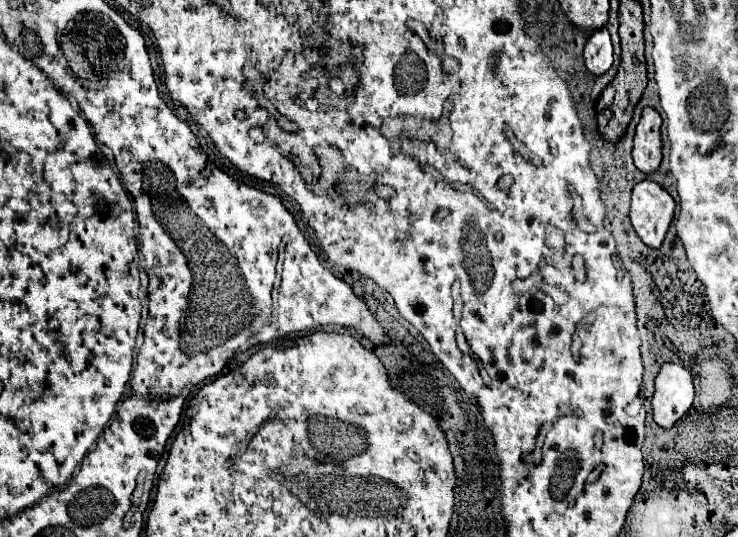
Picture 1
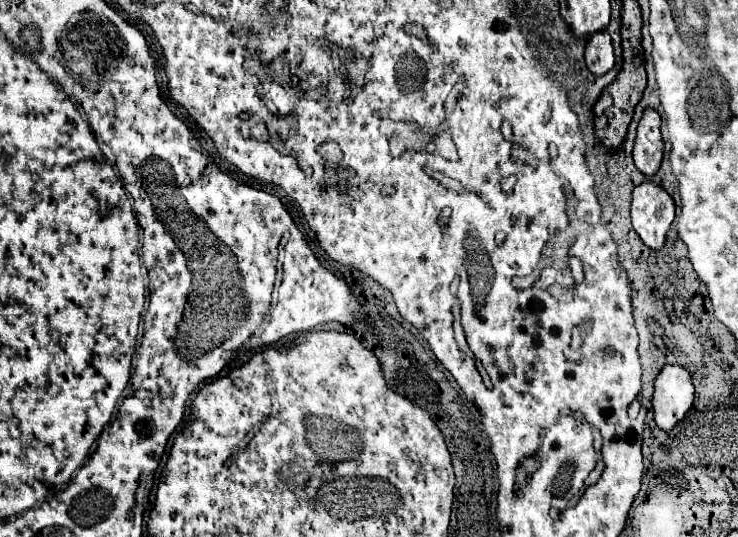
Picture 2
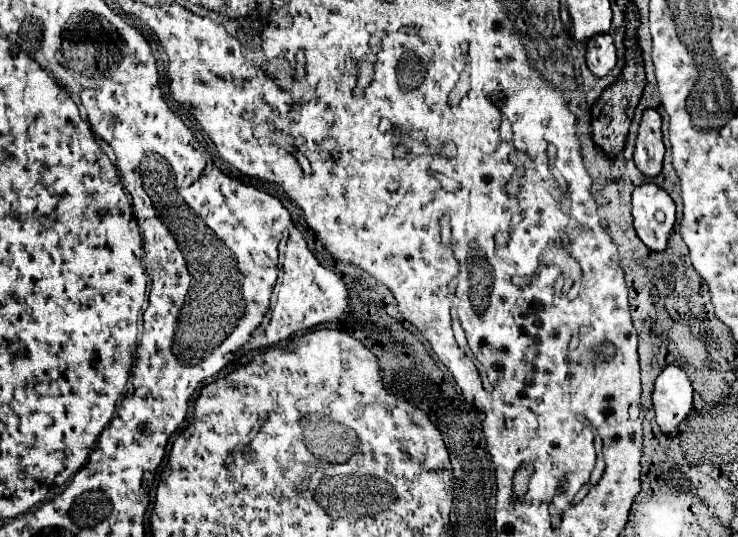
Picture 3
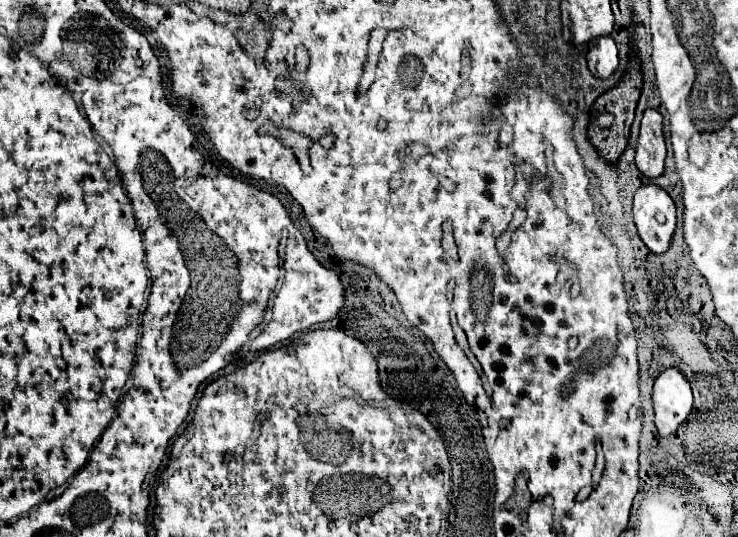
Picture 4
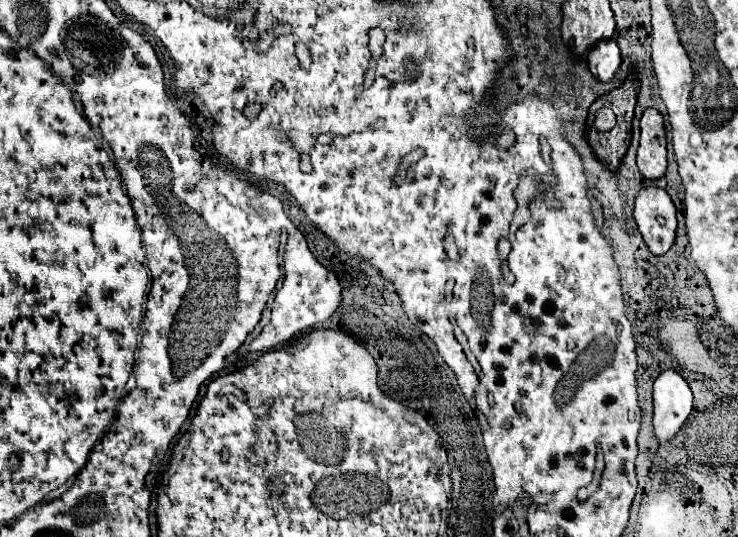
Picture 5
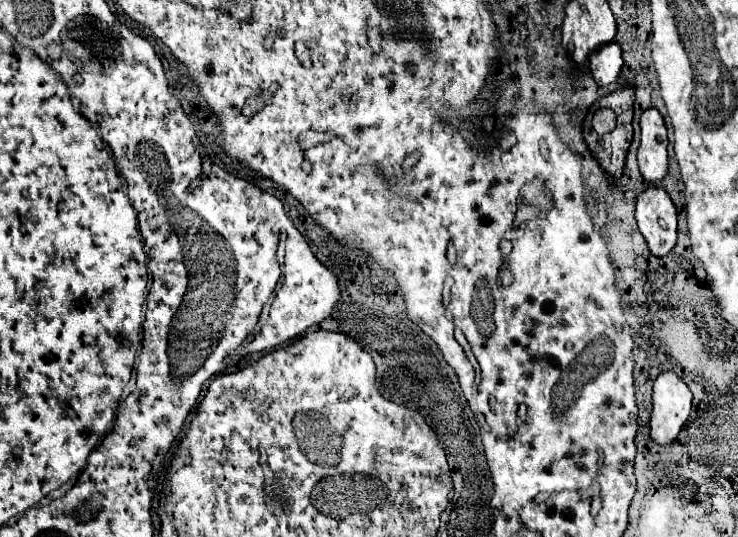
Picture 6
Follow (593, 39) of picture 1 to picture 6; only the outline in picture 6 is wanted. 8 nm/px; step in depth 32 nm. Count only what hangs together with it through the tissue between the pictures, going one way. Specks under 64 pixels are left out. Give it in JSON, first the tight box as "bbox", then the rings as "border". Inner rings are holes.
{"bbox":[588,44,622,84],"border":[[[602,44],[590,58],[588,58],[588,68],[598,84],[610,84],[618,78],[620,68],[622,68],[622,50],[620,46],[614,44]]]}

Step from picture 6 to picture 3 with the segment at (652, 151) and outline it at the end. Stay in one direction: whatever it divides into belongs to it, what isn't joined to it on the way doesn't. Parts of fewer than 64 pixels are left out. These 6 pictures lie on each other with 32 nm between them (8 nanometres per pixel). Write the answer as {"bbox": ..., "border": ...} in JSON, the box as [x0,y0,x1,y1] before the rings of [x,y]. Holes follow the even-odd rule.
{"bbox":[634,108,664,178],"border":[[[652,108],[644,110],[644,116],[638,128],[636,148],[634,148],[634,164],[648,178],[658,176],[662,170],[664,142],[662,142],[660,126],[662,126],[662,116]]]}

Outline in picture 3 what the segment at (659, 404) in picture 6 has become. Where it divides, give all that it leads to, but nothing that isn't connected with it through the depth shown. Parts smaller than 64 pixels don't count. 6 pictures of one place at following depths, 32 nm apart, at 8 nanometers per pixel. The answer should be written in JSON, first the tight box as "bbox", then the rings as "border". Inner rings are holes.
{"bbox":[652,366,692,434],"border":[[[666,366],[656,378],[652,402],[656,412],[656,424],[664,434],[676,430],[676,426],[692,410],[692,384],[684,368]]]}

